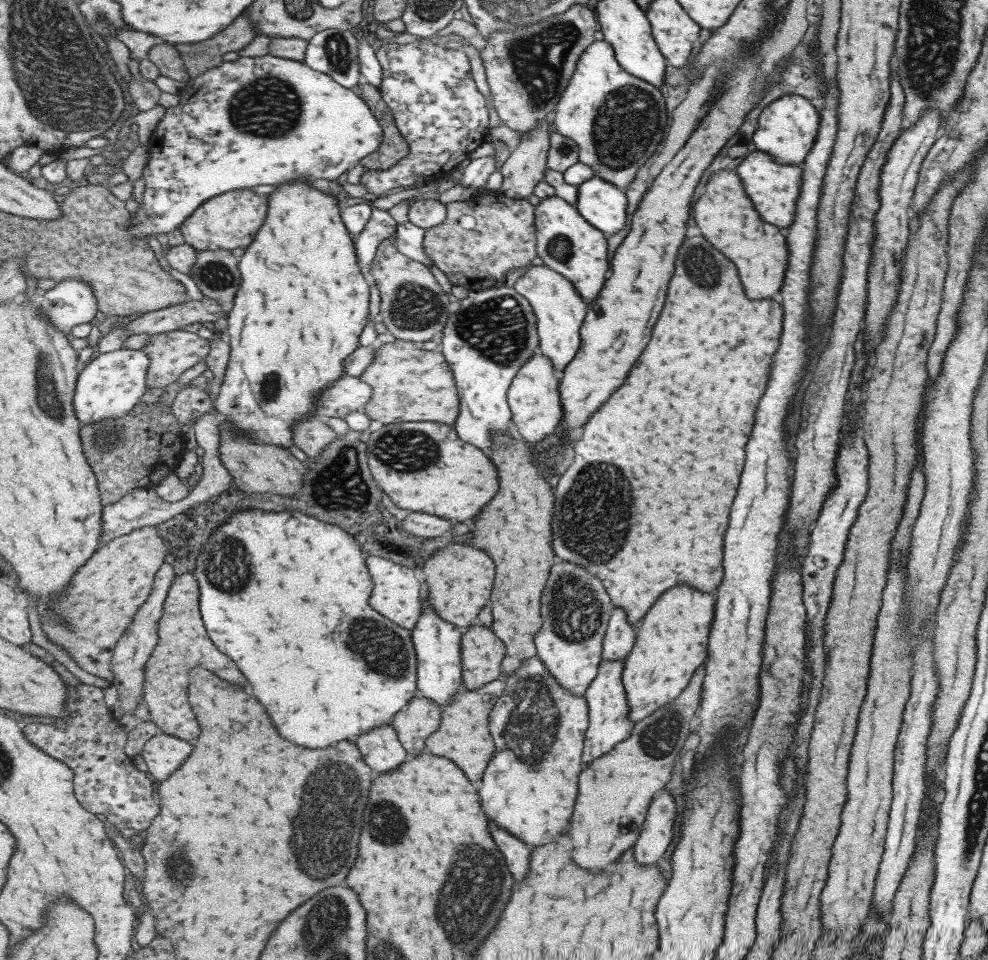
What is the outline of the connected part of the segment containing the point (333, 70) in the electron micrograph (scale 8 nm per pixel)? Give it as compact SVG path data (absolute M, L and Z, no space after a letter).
M329 28L310 39L303 62L334 77L344 87L353 88L364 81L358 42L353 32Z

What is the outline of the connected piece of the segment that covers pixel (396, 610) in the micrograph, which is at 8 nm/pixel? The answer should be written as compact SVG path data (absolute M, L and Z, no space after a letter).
M369 556L367 558L367 564L371 568L371 576L375 576L375 596L371 596L371 604L375 604L375 610L382 613L383 616L387 616L389 620L393 620L395 624L403 626L403 628L413 630L418 622L421 620L422 616L422 604L423 604L423 590L421 590L421 584L423 584L425 579L420 572L420 568L411 568L410 566L401 566L393 560L387 560L387 558L381 558L381 556Z

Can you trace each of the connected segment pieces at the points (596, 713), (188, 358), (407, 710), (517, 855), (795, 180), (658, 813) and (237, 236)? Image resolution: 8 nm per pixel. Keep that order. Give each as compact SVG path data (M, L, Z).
M601 660L598 664L597 675L585 690L584 700L588 711L588 725L584 733L581 753L583 765L605 755L615 744L627 740L627 736L631 734L633 722L628 715L627 698L625 698L621 682L622 668L621 661L603 662Z
M181 329L169 333L153 334L146 344L140 349L145 351L151 359L149 375L147 375L147 386L151 388L163 389L169 384L173 384L175 380L179 380L179 376L197 366L199 362L203 362L209 356L210 340L201 338L199 334L191 334L191 332L183 332Z
M421 693L419 695L398 712L392 723L411 756L427 751L427 739L440 729L443 715L443 707L439 703L423 697Z
M490 820L490 831L495 834L495 840L499 840L499 852L507 856L507 864L511 864L511 872L515 872L515 880L523 880L527 874L527 860L529 860L529 850L527 846L513 838L509 832L505 832L495 821Z
M755 150L744 156L733 171L741 179L743 192L749 197L759 220L775 226L782 232L793 224L801 184L802 170L799 165L776 163L767 153Z
M661 789L661 794L650 800L643 828L633 846L633 856L639 864L657 862L659 856L667 850L667 846L673 840L673 820L675 820L673 797L667 790Z
M252 188L230 191L210 199L180 228L187 244L197 250L235 250L254 243L259 230L266 224L270 211L270 196L259 195Z

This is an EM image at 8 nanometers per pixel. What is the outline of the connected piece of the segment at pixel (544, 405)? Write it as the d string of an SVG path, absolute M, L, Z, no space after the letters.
M540 352L531 355L511 379L506 390L506 401L511 413L511 424L525 442L535 443L555 432L562 419L558 397L558 382L551 361Z

